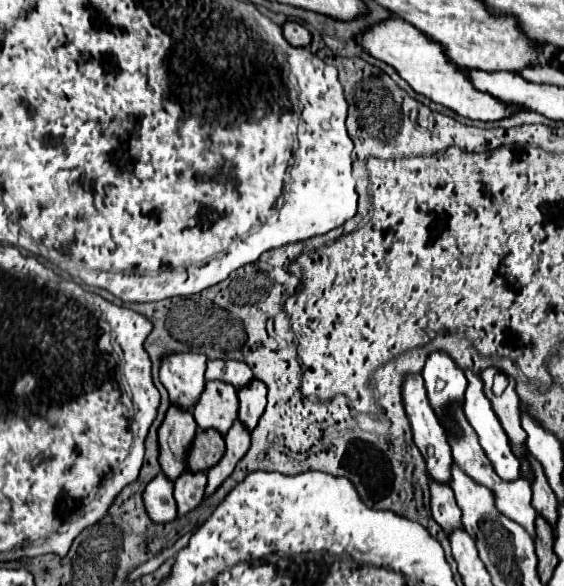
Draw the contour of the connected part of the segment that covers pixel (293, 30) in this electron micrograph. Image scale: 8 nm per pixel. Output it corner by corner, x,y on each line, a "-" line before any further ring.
286,22
282,26
282,30
284,30
284,38
288,44
292,44
292,46
308,46
310,44
310,32
302,24

